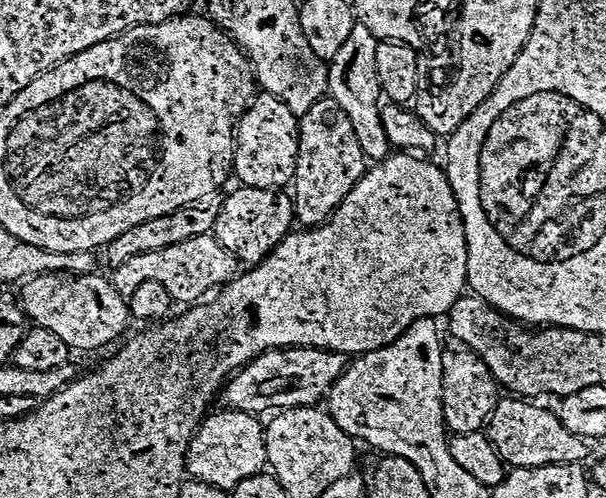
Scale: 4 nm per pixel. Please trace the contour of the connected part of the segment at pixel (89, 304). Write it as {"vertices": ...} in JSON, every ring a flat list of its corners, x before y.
{"vertices":[[46,272,31,277,23,285,23,313,29,319,34,319,39,327,54,330,54,334,58,334,58,338,62,338,69,349,104,348,111,340,119,341,125,335,124,327,130,321,128,301,107,275,80,275,84,274]]}

